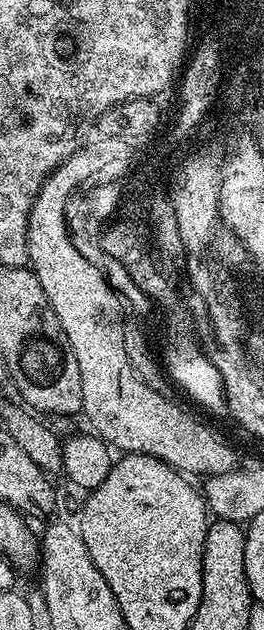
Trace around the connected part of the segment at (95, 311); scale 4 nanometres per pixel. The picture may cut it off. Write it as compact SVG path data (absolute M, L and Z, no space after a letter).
M101 136L93 145L85 144L72 153L42 183L38 195L34 199L34 207L30 207L28 226L26 227L26 251L28 265L36 274L38 283L42 283L42 291L46 291L46 299L58 315L58 323L62 323L62 331L66 335L69 347L74 351L74 359L78 359L78 375L82 375L82 410L92 424L91 432L107 443L113 450L121 449L121 454L141 453L157 457L166 462L172 469L179 469L193 478L207 479L214 475L229 473L237 468L236 453L205 423L188 421L184 413L172 409L156 397L155 391L146 391L136 371L128 370L124 345L120 345L120 309L116 309L116 296L112 290L112 281L104 278L103 271L86 256L79 253L72 237L68 234L68 217L70 218L70 194L73 185L80 181L89 184L91 176L109 161L116 161L126 155L126 148L120 141L110 141Z

